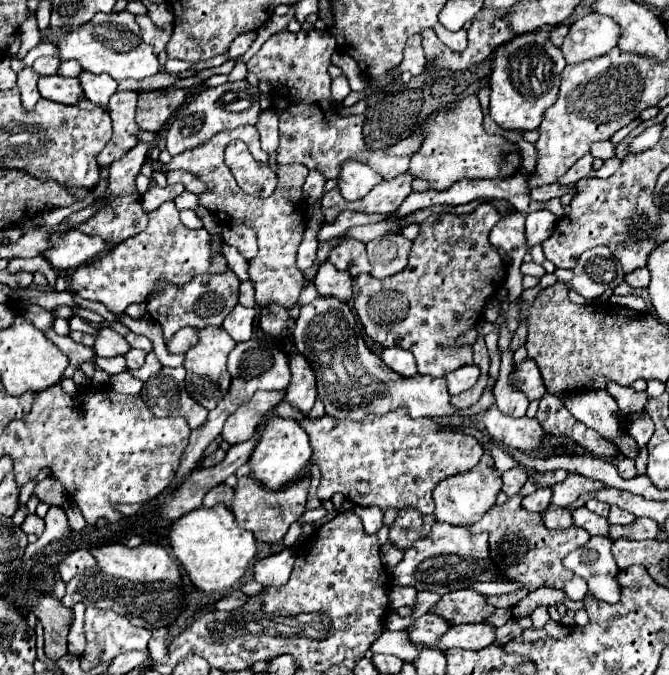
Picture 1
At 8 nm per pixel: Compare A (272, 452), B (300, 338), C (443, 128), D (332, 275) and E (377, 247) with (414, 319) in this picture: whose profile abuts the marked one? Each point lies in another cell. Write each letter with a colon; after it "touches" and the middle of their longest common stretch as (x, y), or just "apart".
A: apart
B: touches (431, 375)
C: apart
D: touches (353, 288)
E: touches (395, 273)

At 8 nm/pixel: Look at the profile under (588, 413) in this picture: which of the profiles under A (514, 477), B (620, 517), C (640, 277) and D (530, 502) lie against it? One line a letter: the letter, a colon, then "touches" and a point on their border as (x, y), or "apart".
A: apart
B: apart
C: apart
D: apart

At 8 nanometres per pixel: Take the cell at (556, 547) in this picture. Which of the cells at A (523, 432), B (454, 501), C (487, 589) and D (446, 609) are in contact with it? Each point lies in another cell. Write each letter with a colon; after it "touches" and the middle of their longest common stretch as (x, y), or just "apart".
A: apart
B: touches (483, 515)
C: touches (507, 593)
D: touches (489, 604)

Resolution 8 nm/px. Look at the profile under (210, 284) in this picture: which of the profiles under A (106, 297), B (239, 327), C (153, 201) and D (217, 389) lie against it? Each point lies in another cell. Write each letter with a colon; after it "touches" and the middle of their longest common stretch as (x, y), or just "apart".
A: touches (197, 275)
B: touches (229, 313)
C: apart
D: touches (209, 326)

